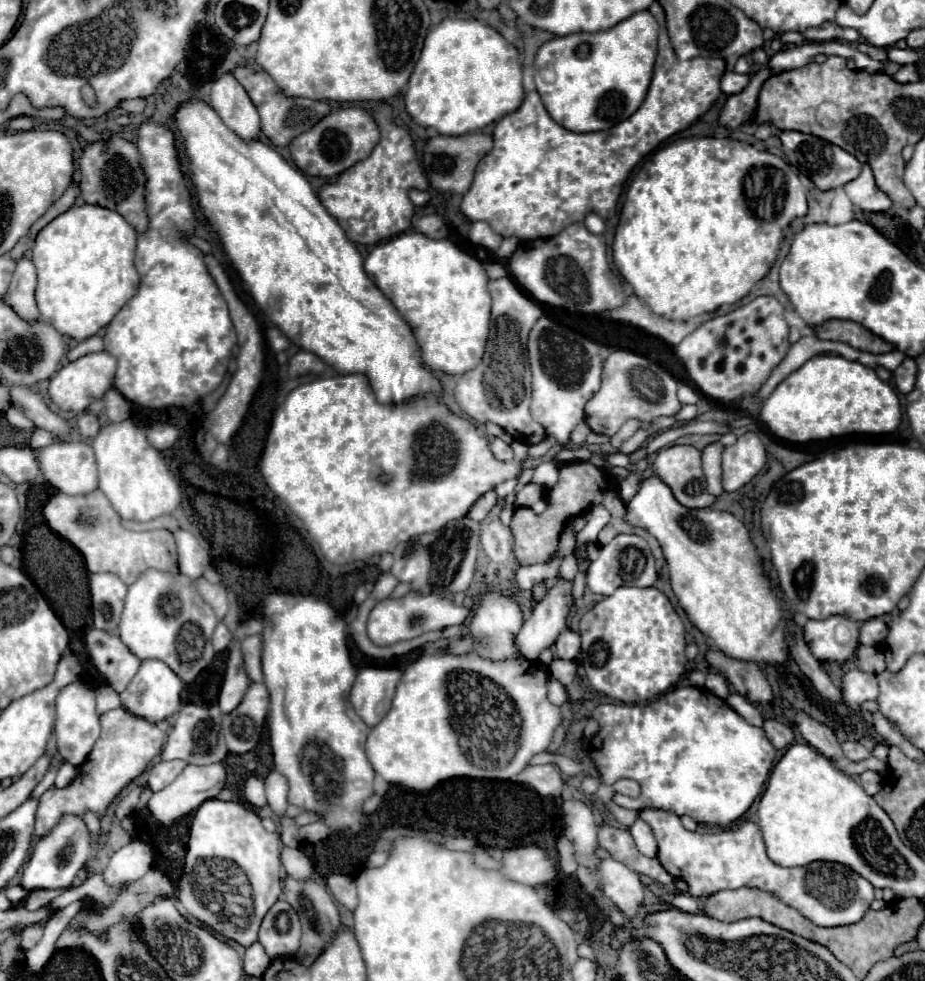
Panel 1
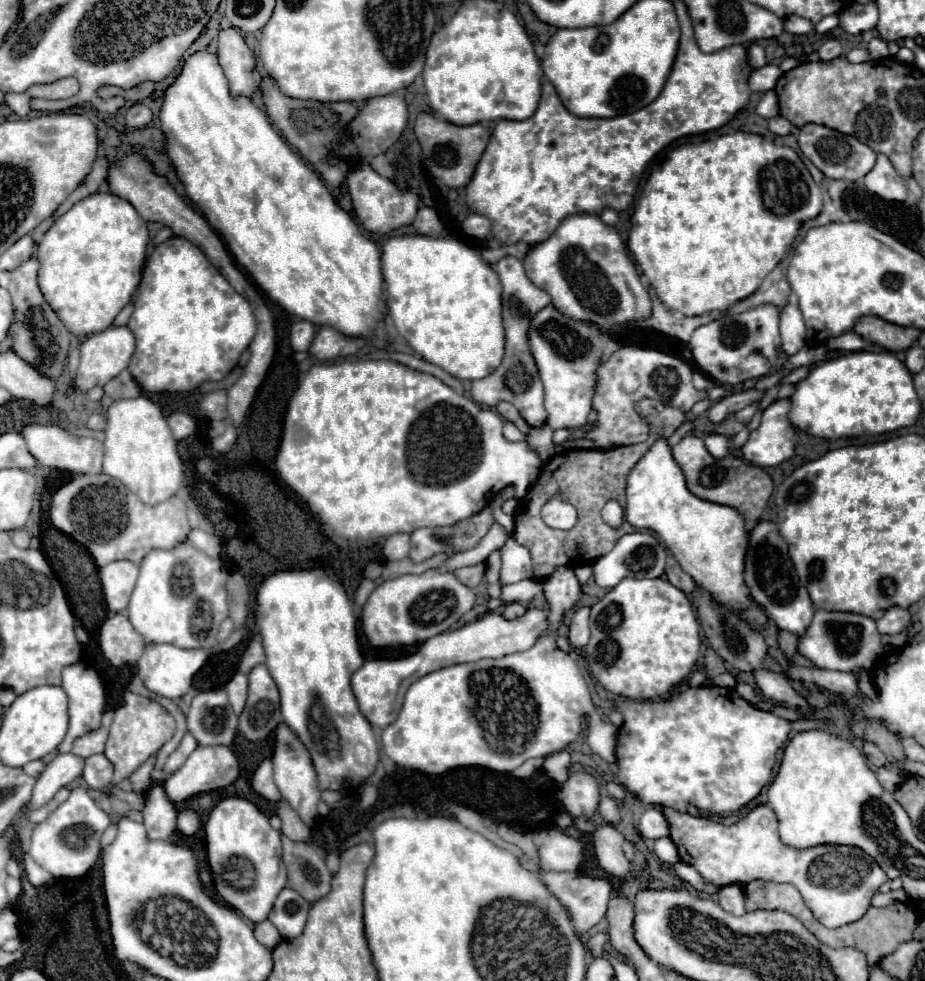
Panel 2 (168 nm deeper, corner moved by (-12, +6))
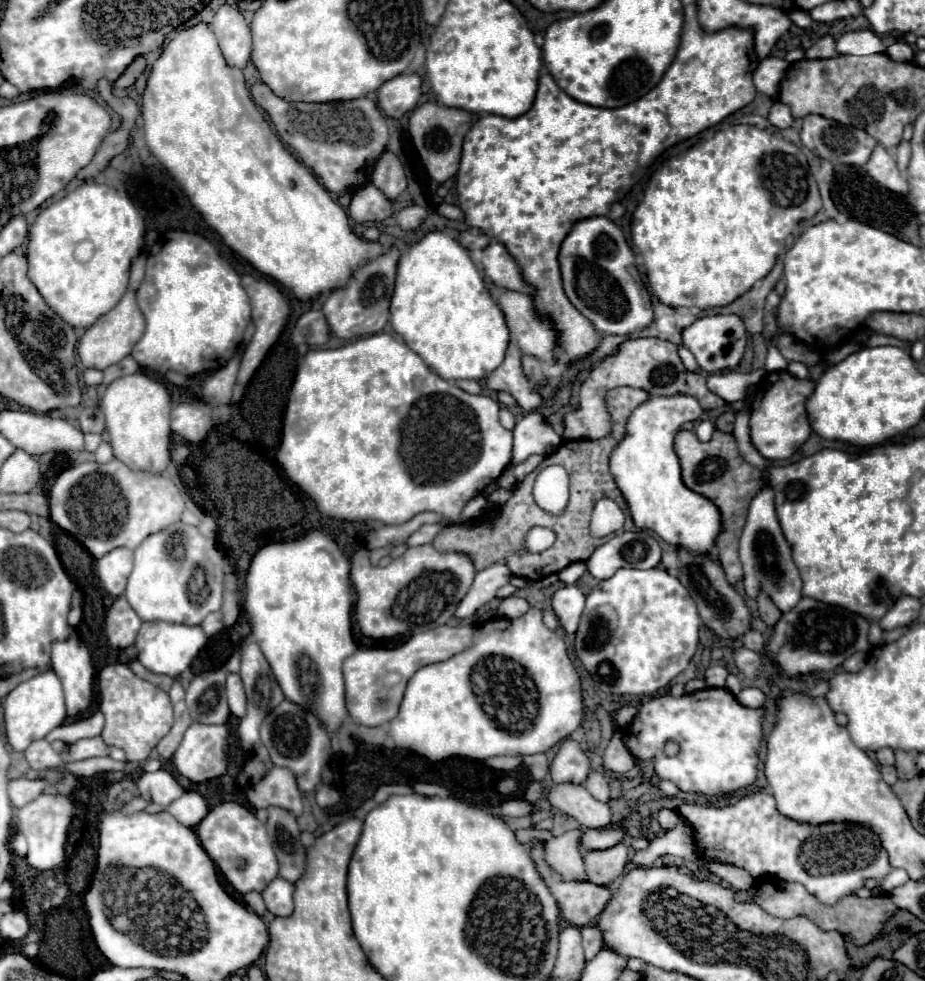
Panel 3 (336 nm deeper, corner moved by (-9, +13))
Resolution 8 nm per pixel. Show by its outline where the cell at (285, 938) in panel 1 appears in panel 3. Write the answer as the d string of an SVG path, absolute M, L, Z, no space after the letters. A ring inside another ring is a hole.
M276 877L268 885L268 889L262 891L262 897L264 897L264 903L266 903L270 913L284 917L284 915L290 915L294 909L292 893L294 893L294 885L284 881L282 877Z

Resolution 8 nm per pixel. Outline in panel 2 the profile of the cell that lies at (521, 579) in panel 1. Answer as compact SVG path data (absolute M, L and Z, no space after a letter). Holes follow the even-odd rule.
M509 538L501 550L503 566L501 566L501 584L513 584L525 578L533 578L531 556L529 550Z

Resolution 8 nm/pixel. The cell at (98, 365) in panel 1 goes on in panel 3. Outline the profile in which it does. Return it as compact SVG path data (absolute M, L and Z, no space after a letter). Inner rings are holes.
M128 289L112 311L102 315L92 327L86 329L86 333L82 335L82 339L78 343L80 361L88 369L106 369L106 367L122 361L126 355L130 355L132 347L142 337L142 333L144 333L144 315L140 313L140 307L136 305L136 291Z

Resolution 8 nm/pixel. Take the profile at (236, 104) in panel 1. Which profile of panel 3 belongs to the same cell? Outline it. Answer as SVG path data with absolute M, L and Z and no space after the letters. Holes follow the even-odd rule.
M224 3L218 7L214 21L212 21L212 31L218 37L222 55L226 57L228 65L234 65L242 69L250 61L250 27L240 13L238 5Z

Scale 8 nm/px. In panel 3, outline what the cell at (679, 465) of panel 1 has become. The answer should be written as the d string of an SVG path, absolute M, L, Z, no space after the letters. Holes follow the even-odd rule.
M714 429L714 435L708 443L698 441L694 431L678 431L678 435L674 439L674 449L676 449L676 455L680 459L684 485L688 489L704 495L706 499L710 499L720 509L722 533L716 539L714 553L718 555L718 561L724 567L728 583L736 585L744 577L742 563L738 557L738 539L740 539L742 527L746 523L748 505L764 485L764 473L760 469L748 465L742 459L742 455L738 453L736 439L732 437L732 433L724 433L720 429Z

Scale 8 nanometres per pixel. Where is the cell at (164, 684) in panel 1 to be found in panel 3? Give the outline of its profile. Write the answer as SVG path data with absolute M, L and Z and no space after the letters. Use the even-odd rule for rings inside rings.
M144 621L136 637L136 649L138 649L138 659L142 661L144 667L148 667L154 673L178 677L184 669L188 669L188 665L198 655L198 651L206 645L206 641L208 637L196 625L172 625L168 621Z

